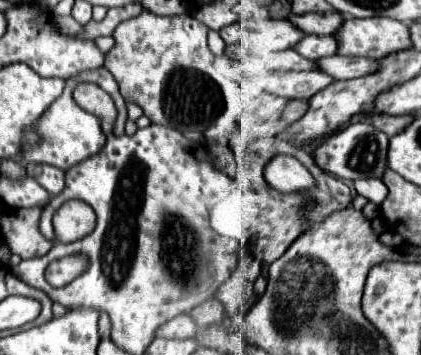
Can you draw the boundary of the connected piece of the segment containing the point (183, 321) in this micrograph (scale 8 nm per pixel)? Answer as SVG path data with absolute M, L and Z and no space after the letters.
M189 314L177 316L173 320L169 320L167 324L163 324L157 332L157 336L163 338L197 338L197 330L199 326L195 324L195 320Z

